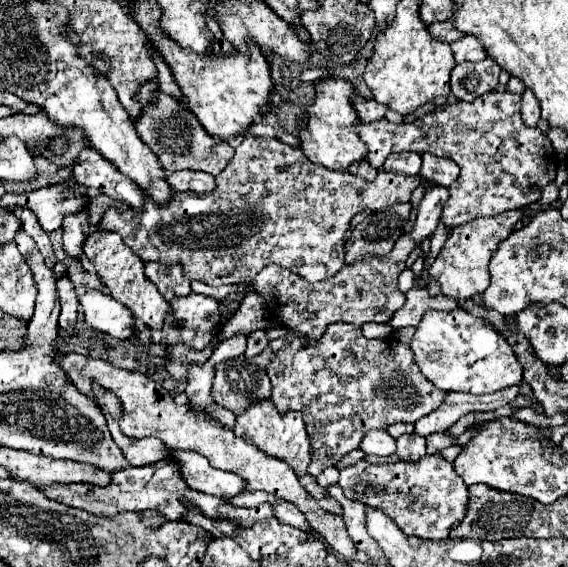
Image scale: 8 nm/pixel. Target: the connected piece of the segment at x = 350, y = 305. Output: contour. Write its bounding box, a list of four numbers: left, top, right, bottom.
[246,186,448,340]

